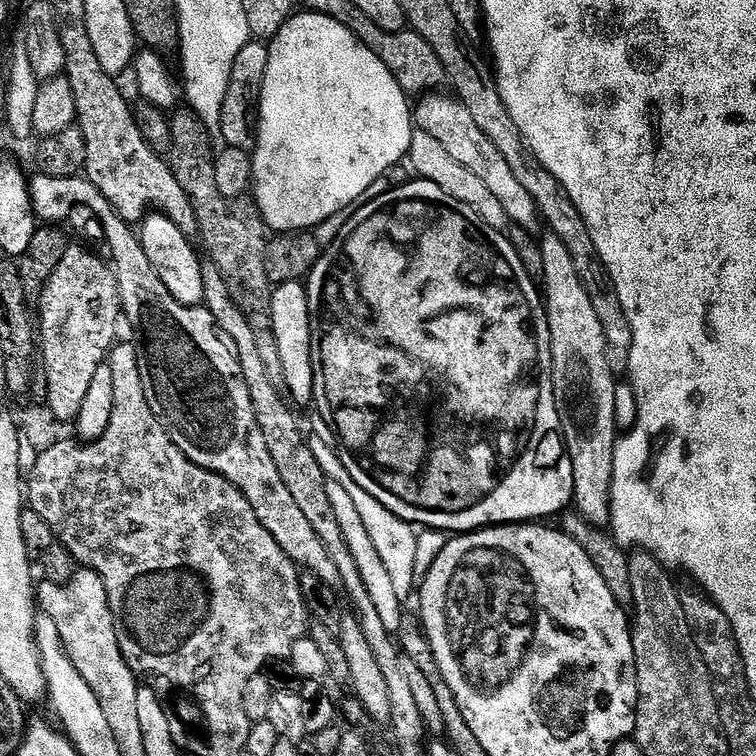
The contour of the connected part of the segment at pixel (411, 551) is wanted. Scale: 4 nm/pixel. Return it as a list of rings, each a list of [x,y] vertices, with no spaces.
[[[311,437],[309,439],[309,448],[311,453],[314,454],[319,468],[323,470],[325,479],[340,484],[346,494],[349,495],[350,500],[353,501],[366,534],[369,535],[370,542],[374,545],[374,550],[378,551],[382,566],[385,567],[386,574],[390,577],[390,583],[394,586],[394,594],[398,594],[401,602],[407,601],[411,592],[413,595],[414,585],[418,580],[418,572],[416,576],[417,529],[413,525],[407,524],[402,518],[395,516],[393,512],[386,510],[376,498],[367,494],[357,483],[354,483],[349,476],[349,472],[342,466],[341,460],[337,458],[335,449],[330,444],[320,438]]]

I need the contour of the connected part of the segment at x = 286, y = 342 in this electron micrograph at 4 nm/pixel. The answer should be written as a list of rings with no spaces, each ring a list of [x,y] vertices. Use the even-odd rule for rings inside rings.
[[[299,280],[277,284],[272,288],[270,328],[276,331],[276,356],[284,371],[287,395],[300,404],[313,403],[314,366],[312,365],[312,309],[308,289]]]

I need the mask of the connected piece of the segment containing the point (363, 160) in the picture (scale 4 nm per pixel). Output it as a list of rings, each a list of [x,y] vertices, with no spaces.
[[[307,10],[301,11],[301,13],[301,16],[293,15],[288,19],[280,27],[278,34],[273,36],[268,44],[268,65],[266,66],[264,80],[260,83],[258,119],[254,124],[254,148],[256,144],[256,153],[253,151],[250,156],[252,162],[252,183],[254,185],[254,193],[256,192],[254,204],[262,217],[263,223],[269,229],[272,227],[271,231],[276,234],[293,230],[315,229],[315,224],[320,224],[323,220],[328,220],[331,216],[338,215],[343,208],[349,207],[348,209],[351,209],[357,201],[367,197],[373,191],[373,189],[371,190],[372,183],[379,176],[386,175],[399,160],[403,161],[407,157],[410,150],[410,138],[414,131],[414,112],[410,107],[410,98],[400,88],[394,74],[386,68],[381,58],[378,58],[378,55],[374,54],[373,51],[368,50],[359,41],[358,37],[355,37],[346,26],[334,18]]]

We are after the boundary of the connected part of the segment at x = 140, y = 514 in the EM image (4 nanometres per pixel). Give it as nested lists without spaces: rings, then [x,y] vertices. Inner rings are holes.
[[[120,344],[115,345],[106,362],[110,366],[110,374],[113,377],[114,403],[106,431],[98,440],[85,444],[72,438],[65,438],[60,444],[51,446],[40,454],[26,476],[26,504],[31,511],[38,514],[38,518],[42,518],[42,522],[46,522],[46,526],[50,526],[50,530],[60,540],[60,545],[68,551],[68,555],[72,557],[73,561],[77,565],[92,569],[102,580],[102,586],[106,588],[108,605],[116,623],[116,637],[118,638],[118,646],[122,650],[122,658],[132,667],[137,677],[157,676],[160,680],[169,680],[174,687],[181,688],[182,691],[189,692],[193,696],[191,699],[197,709],[214,708],[212,714],[216,712],[216,720],[220,718],[218,724],[212,718],[210,718],[210,722],[202,722],[202,724],[210,724],[210,730],[214,726],[218,726],[218,728],[224,726],[224,730],[222,730],[224,734],[230,734],[232,728],[236,728],[236,736],[232,738],[232,742],[234,742],[234,748],[243,753],[247,749],[248,739],[251,738],[252,728],[254,728],[253,720],[246,718],[246,710],[242,710],[242,690],[246,690],[246,682],[250,682],[250,678],[261,675],[265,671],[264,667],[271,660],[280,660],[283,656],[284,659],[291,657],[294,642],[305,639],[308,630],[310,617],[300,589],[301,573],[298,571],[298,565],[284,553],[282,546],[278,546],[278,542],[274,542],[274,538],[270,538],[270,530],[266,530],[266,526],[262,526],[262,522],[258,522],[258,514],[254,514],[250,502],[246,502],[244,496],[236,496],[236,492],[232,492],[232,488],[224,487],[224,492],[228,492],[228,496],[224,496],[222,498],[224,504],[220,504],[214,494],[216,486],[206,486],[202,490],[204,492],[202,500],[206,504],[198,504],[196,474],[200,468],[190,462],[174,446],[168,432],[165,431],[155,415],[147,415],[145,403],[148,400],[148,392],[145,388],[143,371],[138,369],[139,371],[134,371],[132,376],[123,376],[120,371],[120,355],[123,352]]]

